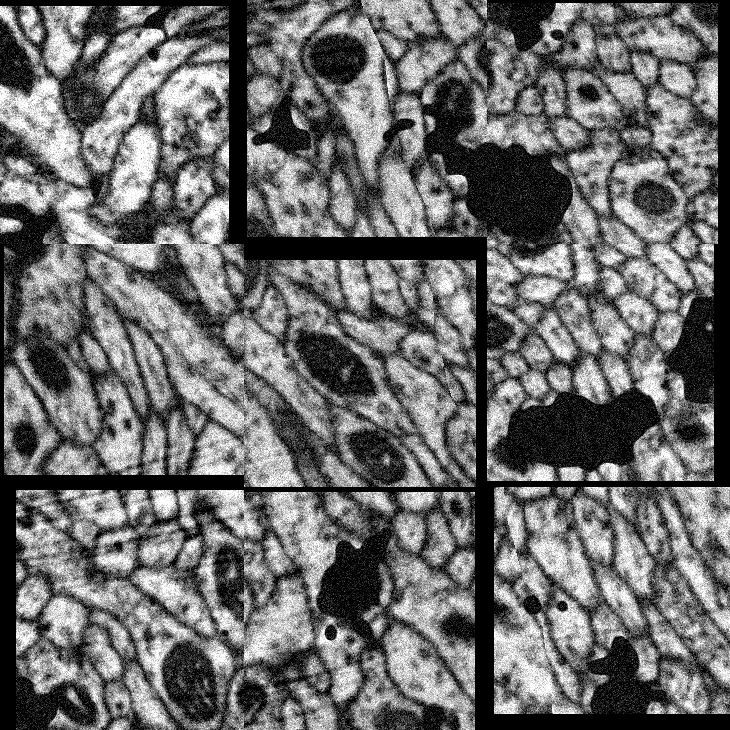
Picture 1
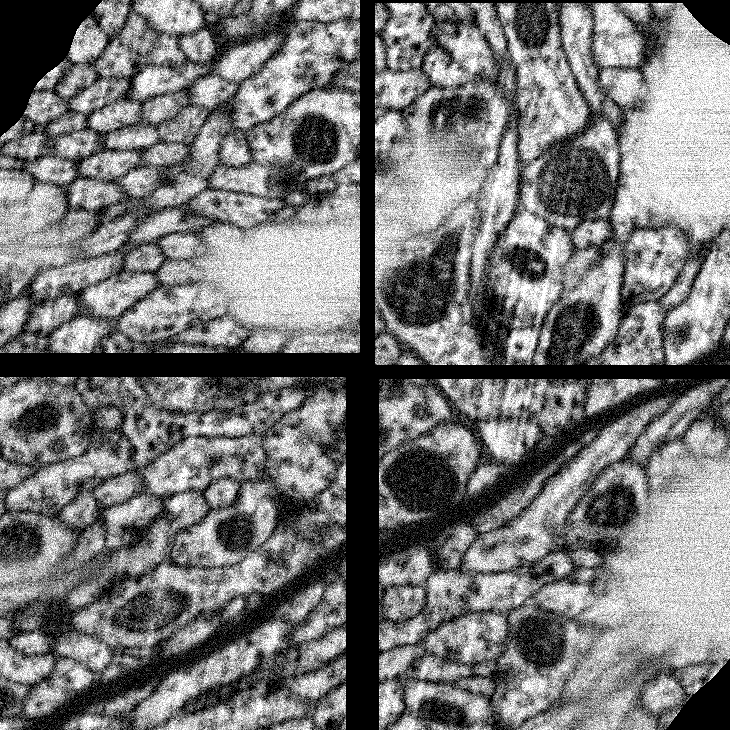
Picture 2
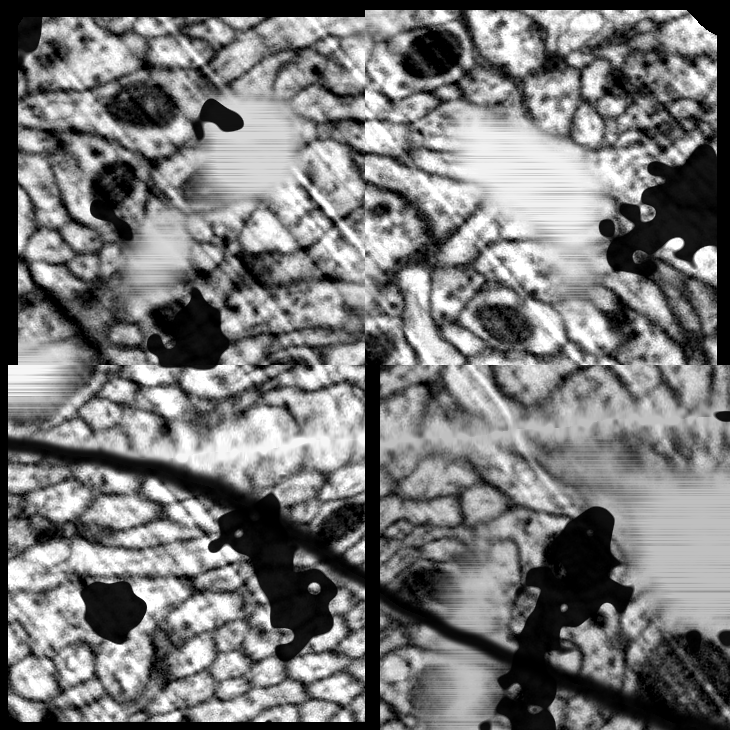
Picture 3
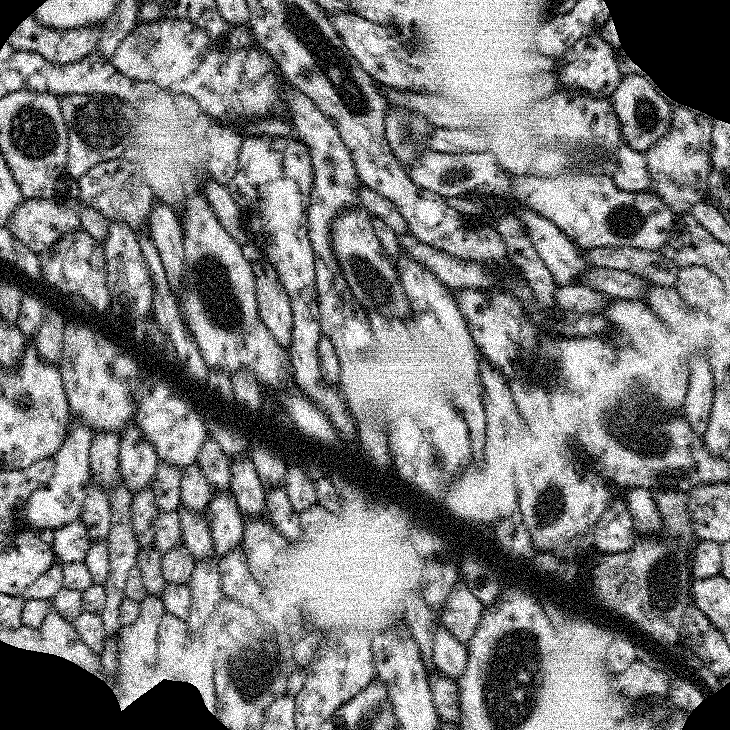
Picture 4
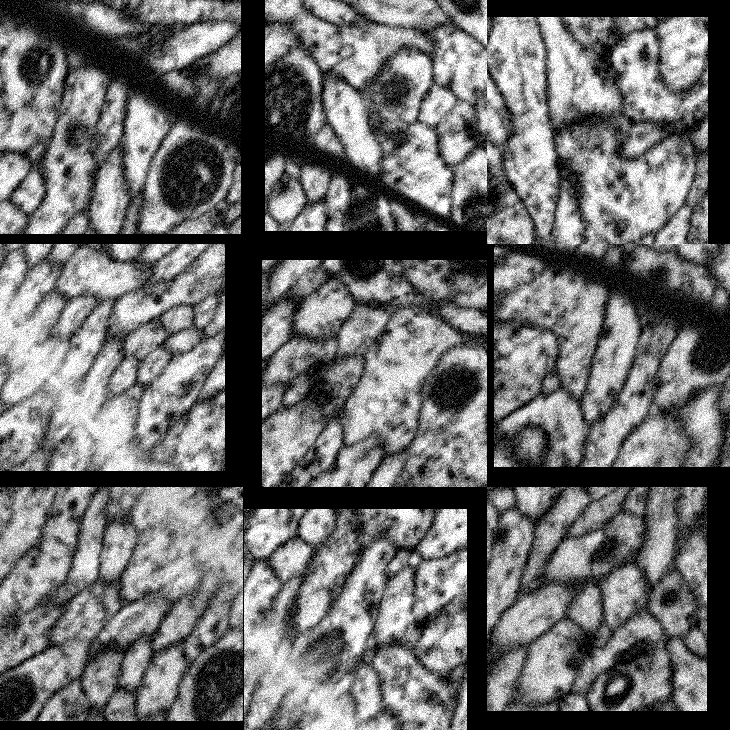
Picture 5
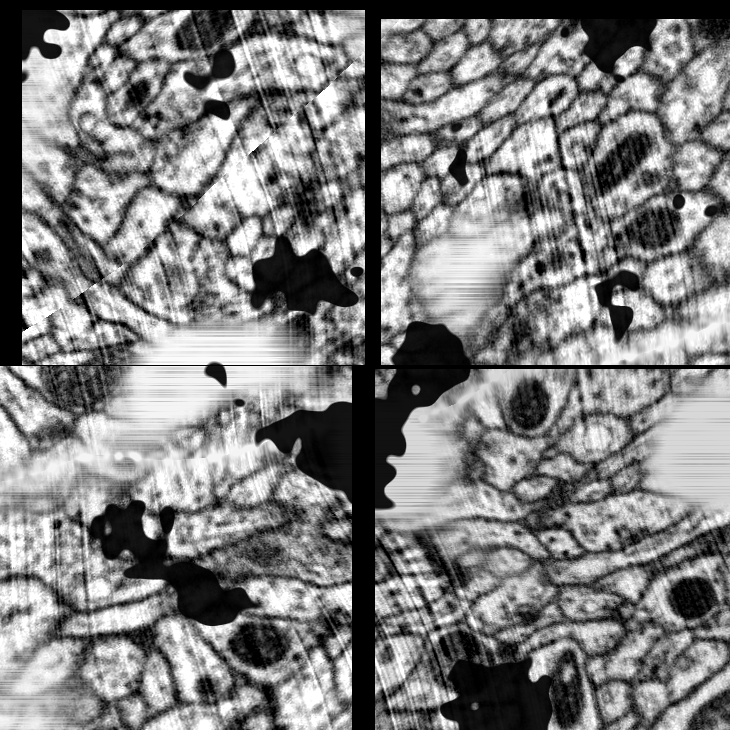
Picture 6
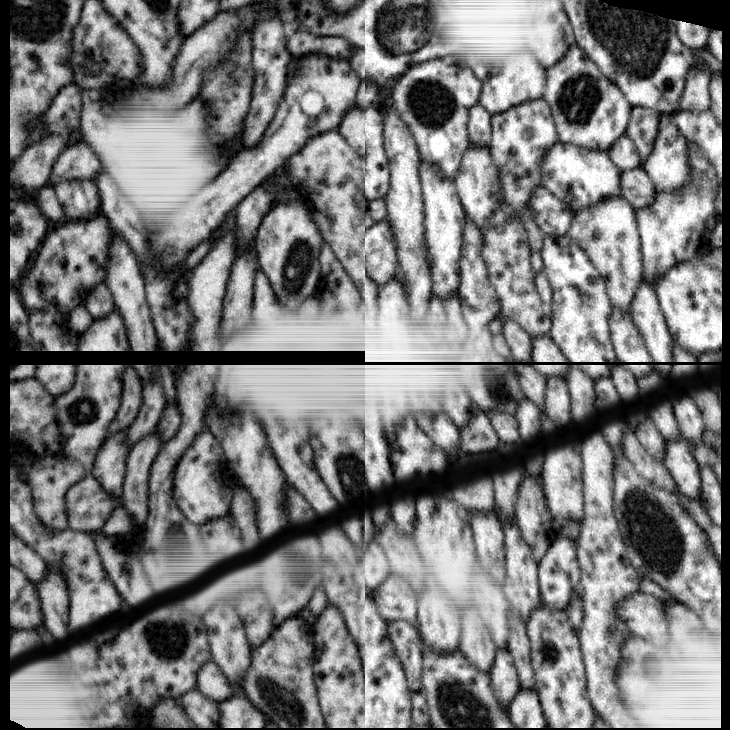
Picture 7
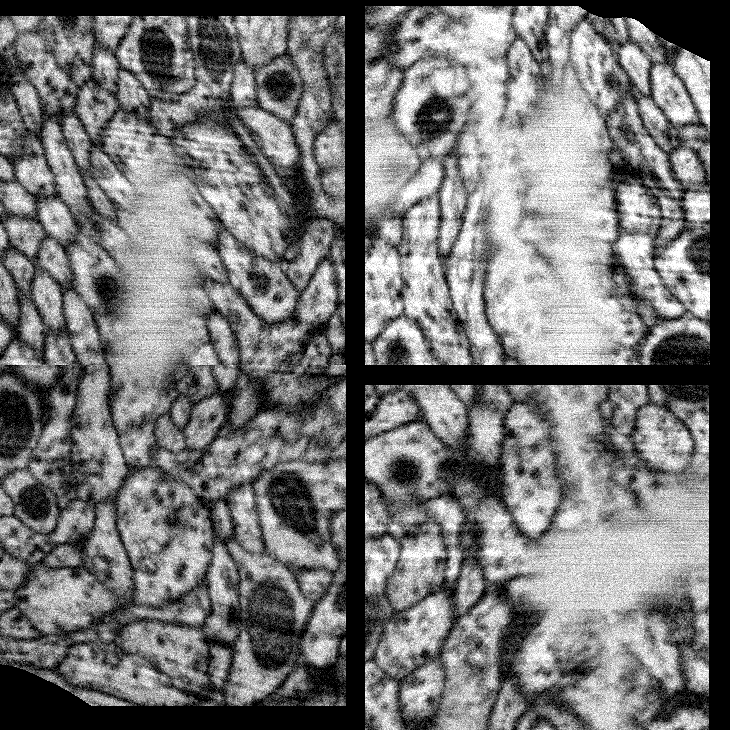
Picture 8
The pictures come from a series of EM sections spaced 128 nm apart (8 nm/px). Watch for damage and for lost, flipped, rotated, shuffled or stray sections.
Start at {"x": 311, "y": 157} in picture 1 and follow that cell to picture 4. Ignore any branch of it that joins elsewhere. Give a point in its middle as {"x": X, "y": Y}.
{"x": 219, "y": 150}

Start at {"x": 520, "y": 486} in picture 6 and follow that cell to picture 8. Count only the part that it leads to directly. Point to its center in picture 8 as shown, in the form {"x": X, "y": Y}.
{"x": 470, "y": 155}

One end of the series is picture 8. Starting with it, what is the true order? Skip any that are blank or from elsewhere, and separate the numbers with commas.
8, 6, 2, 5, 3, 1, 7, 4

